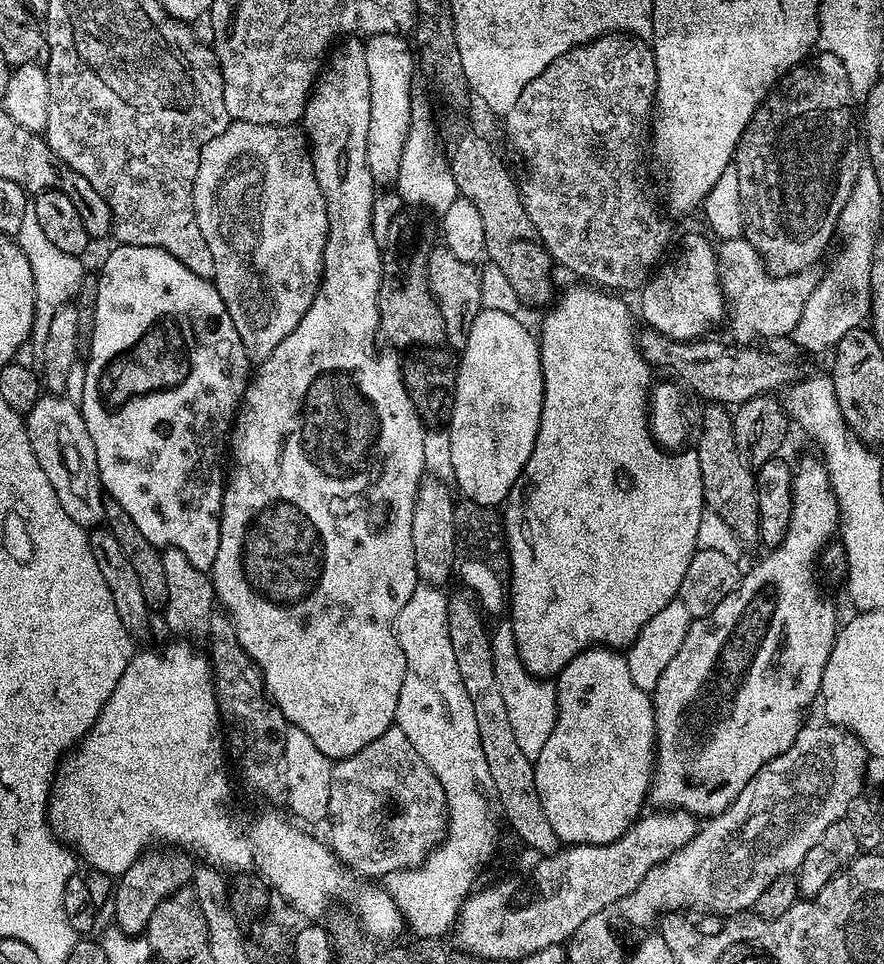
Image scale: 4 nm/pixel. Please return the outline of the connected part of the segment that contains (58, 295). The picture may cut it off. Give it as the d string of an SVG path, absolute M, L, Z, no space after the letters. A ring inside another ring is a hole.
M30 202L26 206L26 215L22 221L22 226L18 229L18 234L14 237L16 245L30 258L30 270L34 270L34 326L30 337L31 343L42 346L50 334L50 322L54 322L54 314L58 314L60 308L69 303L68 300L80 288L80 283L84 280L84 260L79 256L62 254L54 242L50 242L50 237L42 231L42 226L38 226L38 214L34 214L34 206Z

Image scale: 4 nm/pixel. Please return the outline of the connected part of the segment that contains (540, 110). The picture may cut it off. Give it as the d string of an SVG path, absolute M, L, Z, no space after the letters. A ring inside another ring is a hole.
M609 32L606 36L599 36L596 40L590 41L589 44L579 44L566 54L556 56L554 62L546 66L546 70L538 78L534 78L534 82L530 82L530 86L526 86L522 94L516 96L515 102L508 105L508 111L503 117L504 132L508 135L509 142L528 167L524 180L522 176L519 181L520 197L526 206L526 214L530 214L530 222L534 222L534 230L538 230L544 249L559 267L561 264L572 273L588 279L585 281L614 292L636 292L643 288L653 275L654 269L661 263L660 255L667 250L668 239L672 236L671 226L660 217L660 208L656 205L655 198L644 189L644 180L640 177L640 159L644 156L640 147L646 144L646 129L654 112L655 99L656 56L652 53L651 47L641 37L630 36L627 32Z

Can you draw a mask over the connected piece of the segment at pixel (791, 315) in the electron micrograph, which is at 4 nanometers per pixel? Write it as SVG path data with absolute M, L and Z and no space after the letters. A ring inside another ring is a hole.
M743 238L725 240L716 248L716 270L724 295L726 320L729 325L732 323L732 332L737 336L733 337L740 342L771 342L777 337L791 337L802 310L805 309L806 300L818 286L821 275L819 271L807 268L789 276L773 276L758 250L754 250L754 246L750 246L750 242Z

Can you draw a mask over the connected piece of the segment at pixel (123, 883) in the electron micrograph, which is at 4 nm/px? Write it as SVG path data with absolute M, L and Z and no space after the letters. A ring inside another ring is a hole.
M149 850L140 855L139 858L128 867L114 884L114 901L116 900L116 924L119 931L125 932L128 936L139 937L147 929L150 922L150 914L162 906L166 898L170 898L178 890L189 887L192 882L192 876L195 874L197 865L193 857L183 850L164 850L168 852L156 852Z

